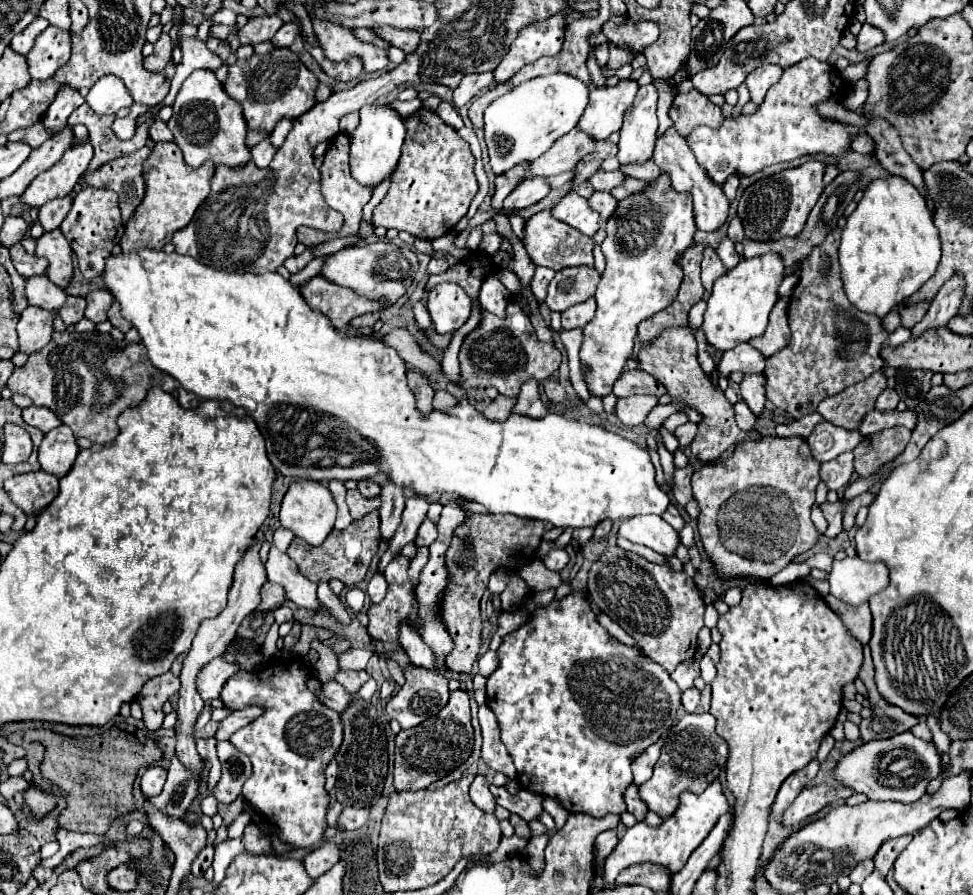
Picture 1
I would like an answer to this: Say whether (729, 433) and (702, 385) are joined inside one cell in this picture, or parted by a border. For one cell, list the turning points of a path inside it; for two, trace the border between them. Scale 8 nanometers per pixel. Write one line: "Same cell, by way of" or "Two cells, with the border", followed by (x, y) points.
Same cell, by way of (728, 433)

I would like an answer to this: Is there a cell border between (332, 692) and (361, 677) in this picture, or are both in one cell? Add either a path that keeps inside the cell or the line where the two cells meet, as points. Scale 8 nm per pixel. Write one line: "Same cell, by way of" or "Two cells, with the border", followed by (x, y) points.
Two cells, with the border (335, 680), (341, 683), (341, 685), (343, 685), (343, 687), (345, 687), (345, 689), (349, 693), (351, 693), (352, 696), (356, 697)

